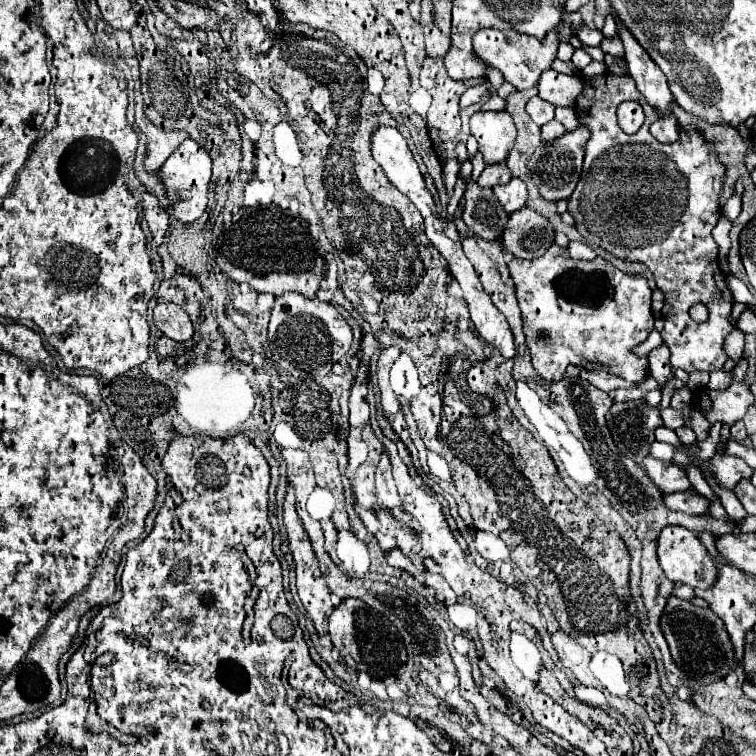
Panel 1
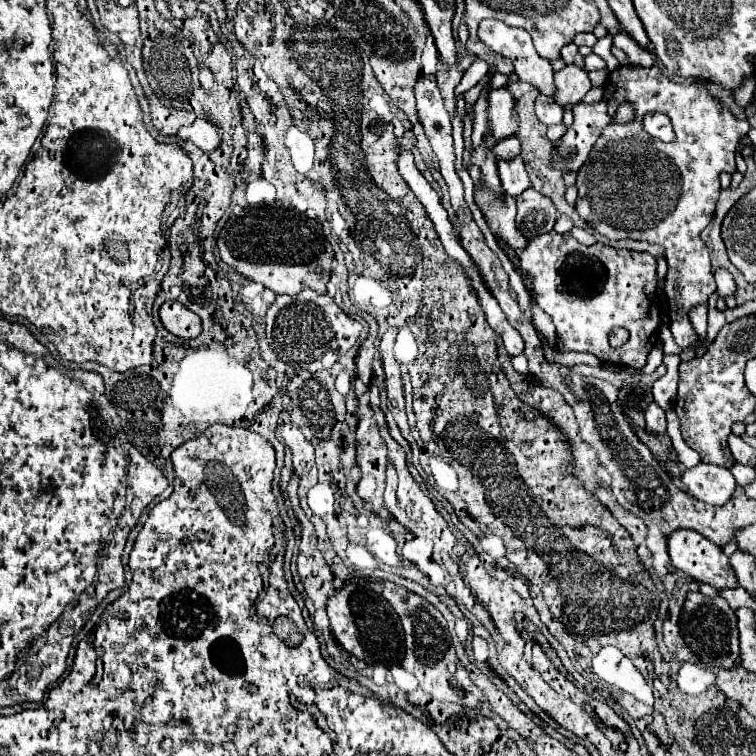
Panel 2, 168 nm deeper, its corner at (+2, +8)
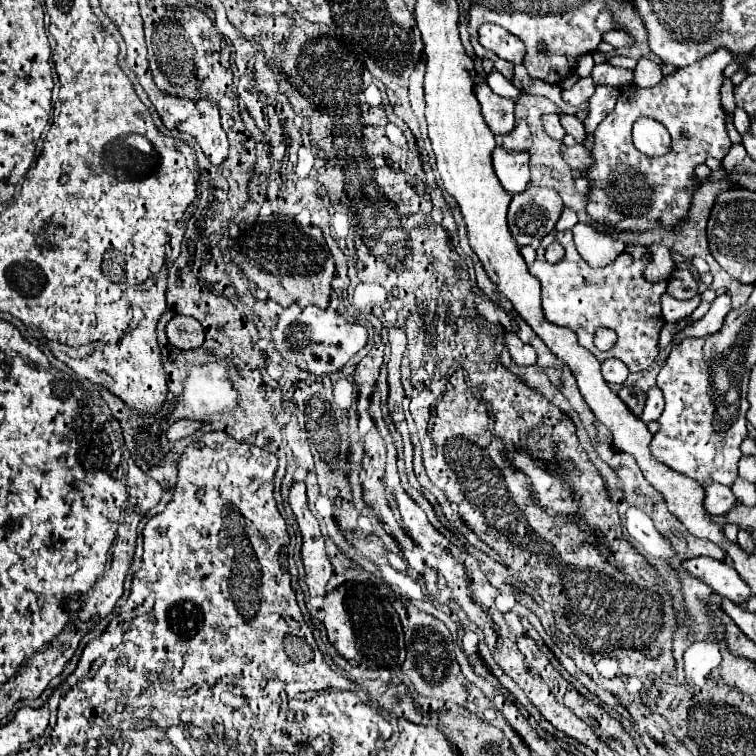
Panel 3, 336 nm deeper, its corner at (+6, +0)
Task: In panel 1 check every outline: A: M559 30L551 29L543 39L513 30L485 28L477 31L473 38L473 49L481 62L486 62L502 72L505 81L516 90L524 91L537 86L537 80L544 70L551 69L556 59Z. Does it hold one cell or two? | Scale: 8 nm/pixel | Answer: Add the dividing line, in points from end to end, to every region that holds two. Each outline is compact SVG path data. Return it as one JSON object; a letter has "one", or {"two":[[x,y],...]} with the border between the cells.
{"A":"one"}

